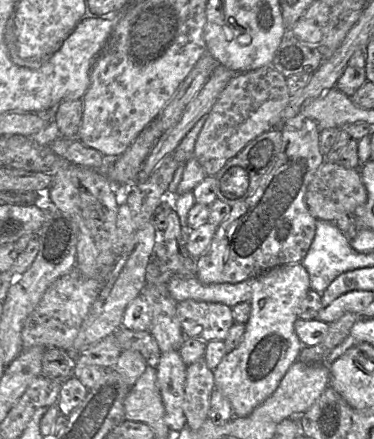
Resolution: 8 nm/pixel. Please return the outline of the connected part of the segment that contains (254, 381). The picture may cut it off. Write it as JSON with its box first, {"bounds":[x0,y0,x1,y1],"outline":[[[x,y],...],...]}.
{"bounds":[212,263,311,418],"outline":[[[301,263],[282,265],[251,279],[251,290],[250,315],[245,324],[243,337],[239,345],[227,353],[212,371],[215,389],[229,401],[232,417],[236,418],[248,416],[264,402],[276,390],[289,367],[298,360],[303,345],[295,333],[294,323],[298,319],[297,312],[300,302],[311,290],[310,278]]]}

